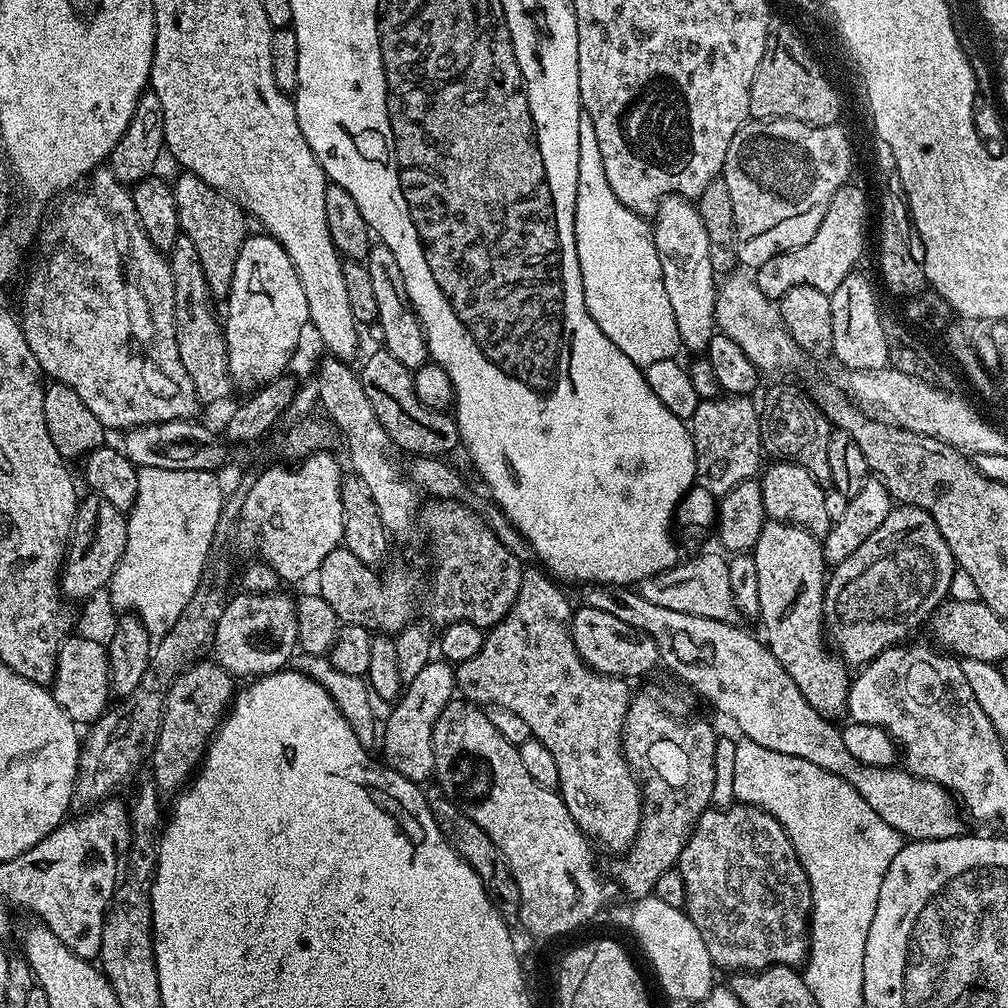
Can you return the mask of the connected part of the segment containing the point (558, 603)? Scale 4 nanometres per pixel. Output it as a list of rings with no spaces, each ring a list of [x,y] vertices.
[[[525,571],[522,578],[522,586],[518,586],[518,598],[514,602],[514,606],[506,614],[506,618],[502,618],[500,623],[495,624],[485,635],[482,642],[482,650],[478,650],[478,654],[474,654],[474,658],[466,658],[466,662],[455,665],[456,673],[456,691],[465,700],[471,700],[472,703],[481,706],[502,706],[506,710],[511,710],[514,714],[519,714],[526,722],[526,726],[530,726],[532,731],[532,739],[542,742],[542,746],[546,746],[546,750],[550,750],[550,754],[554,754],[554,763],[558,766],[558,789],[560,797],[564,800],[566,810],[570,810],[570,814],[574,818],[574,822],[589,837],[601,840],[606,847],[617,854],[624,854],[631,847],[635,840],[635,836],[640,833],[640,814],[642,801],[642,788],[638,783],[637,777],[631,768],[628,767],[626,758],[624,757],[624,747],[622,746],[620,735],[622,734],[622,726],[626,722],[626,714],[628,713],[628,704],[632,701],[633,693],[628,692],[629,681],[618,676],[601,676],[595,672],[586,661],[578,654],[578,650],[572,641],[572,613],[573,605],[568,605],[568,600],[564,597],[564,592],[559,583],[551,575],[545,574],[543,571],[532,572]]]

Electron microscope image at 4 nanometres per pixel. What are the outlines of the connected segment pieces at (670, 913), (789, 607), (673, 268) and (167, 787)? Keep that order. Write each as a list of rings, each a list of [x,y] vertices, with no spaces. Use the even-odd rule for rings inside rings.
[[[654,895],[644,896],[631,906],[633,908],[630,912],[630,928],[650,962],[665,994],[682,1002],[702,1002],[715,985],[714,974],[716,974],[716,967],[712,963],[706,944],[702,940],[702,934],[694,926],[694,922],[689,918],[687,911],[667,905],[666,902]]]
[[[768,520],[755,548],[751,550],[755,569],[758,570],[759,623],[764,623],[763,639],[774,654],[777,662],[784,667],[786,674],[794,678],[794,686],[802,690],[802,698],[814,706],[822,715],[836,718],[848,707],[848,686],[850,668],[826,643],[824,627],[824,590],[826,587],[826,561],[824,545],[814,535],[793,524],[783,524]]]
[[[687,196],[666,197],[655,210],[652,237],[658,250],[658,262],[662,262],[662,282],[674,310],[680,343],[685,349],[696,352],[692,354],[707,353],[710,338],[718,332],[718,274],[710,262],[710,238],[706,238],[706,226],[702,226],[699,207]]]
[[[200,658],[189,663],[168,687],[158,742],[150,757],[150,776],[161,793],[179,793],[191,781],[208,750],[209,740],[215,736],[221,720],[228,715],[228,710],[232,707],[232,684],[233,676],[216,663],[215,659]]]

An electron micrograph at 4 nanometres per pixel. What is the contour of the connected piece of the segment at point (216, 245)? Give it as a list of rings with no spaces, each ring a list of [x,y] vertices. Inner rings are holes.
[[[181,171],[180,177],[174,180],[180,231],[194,242],[198,249],[198,262],[202,262],[204,277],[208,290],[213,297],[227,297],[230,286],[234,282],[236,259],[242,250],[246,233],[244,230],[245,211],[236,201],[231,200],[224,192],[214,186],[202,182],[192,172]]]

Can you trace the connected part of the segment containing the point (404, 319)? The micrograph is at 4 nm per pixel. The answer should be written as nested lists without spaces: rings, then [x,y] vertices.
[[[379,242],[373,243],[372,249],[368,251],[366,263],[370,270],[370,283],[374,289],[374,298],[378,302],[376,324],[385,334],[382,343],[383,351],[394,354],[394,358],[398,358],[398,362],[402,362],[402,366],[406,366],[409,370],[421,368],[430,360],[428,343],[424,337],[424,328],[416,317],[410,298],[406,294],[406,282],[402,282],[402,270],[398,270],[398,262],[394,259],[394,253],[390,251],[390,246]]]

